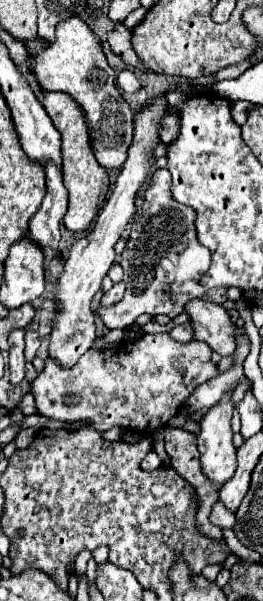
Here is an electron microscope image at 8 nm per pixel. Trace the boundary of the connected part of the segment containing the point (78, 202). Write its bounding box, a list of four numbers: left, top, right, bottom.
[43,92,109,232]

